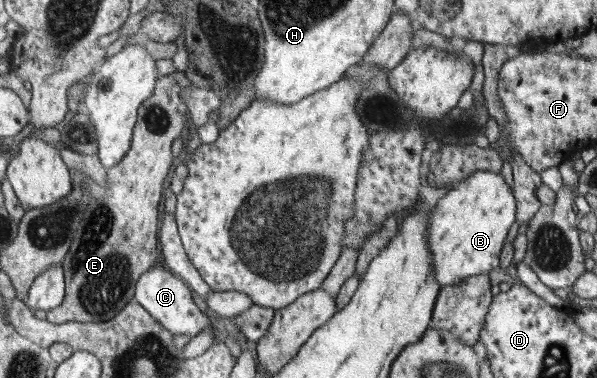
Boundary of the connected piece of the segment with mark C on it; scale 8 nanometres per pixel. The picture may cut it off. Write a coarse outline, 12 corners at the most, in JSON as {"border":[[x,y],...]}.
{"border":[[149,269],[136,300],[171,333],[195,337],[211,323],[188,285]]}

